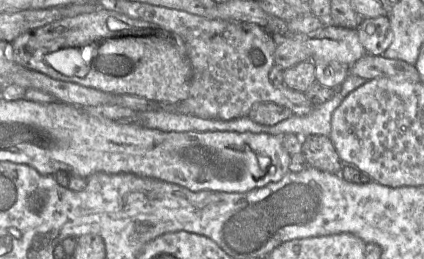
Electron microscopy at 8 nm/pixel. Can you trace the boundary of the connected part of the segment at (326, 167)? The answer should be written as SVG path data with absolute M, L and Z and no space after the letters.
M328 136L303 137L302 154L310 167L331 174L340 174L344 165Z

